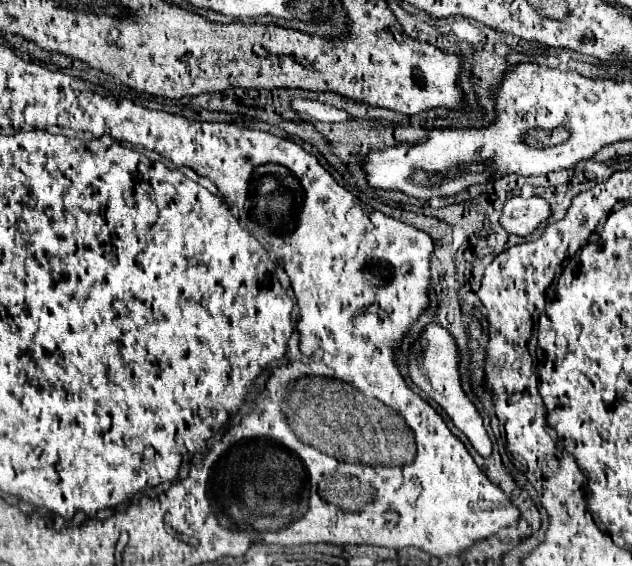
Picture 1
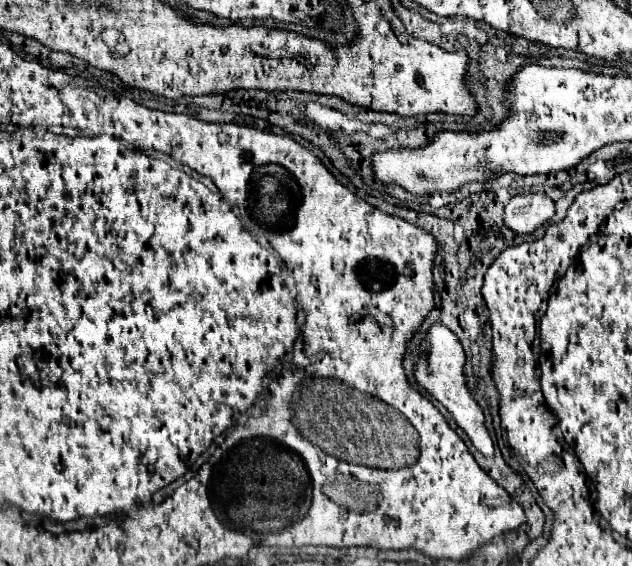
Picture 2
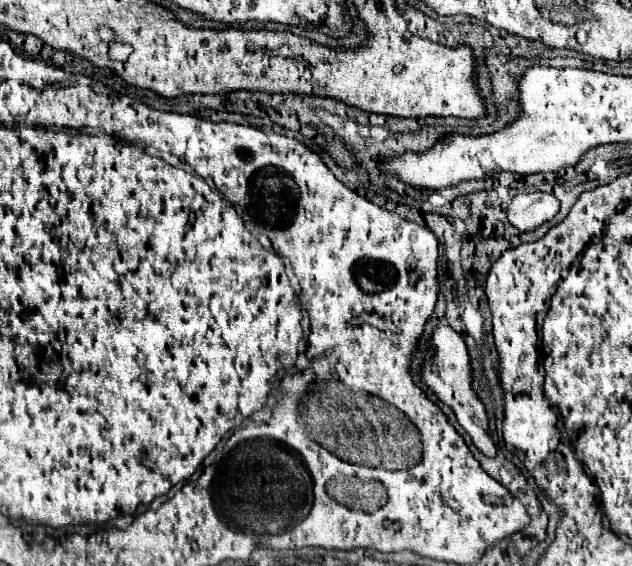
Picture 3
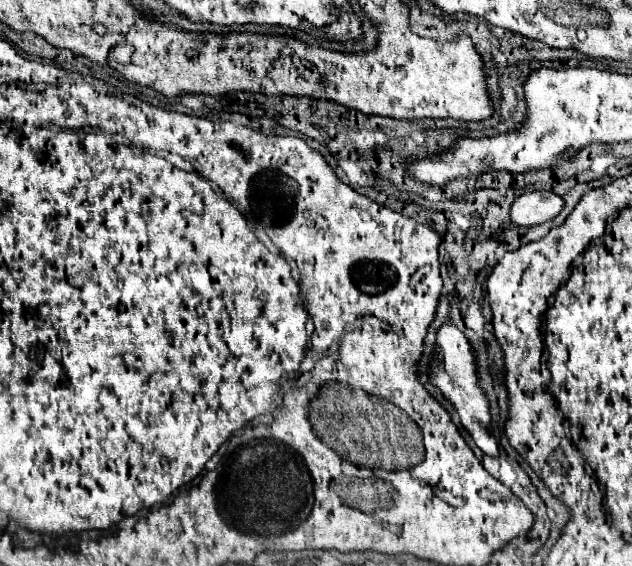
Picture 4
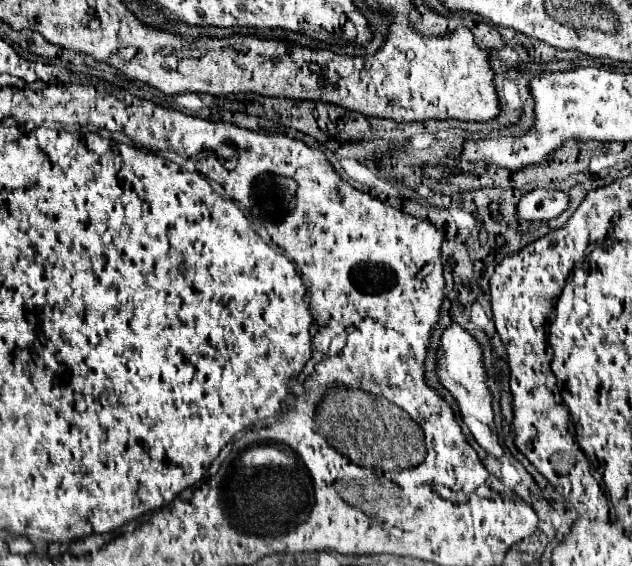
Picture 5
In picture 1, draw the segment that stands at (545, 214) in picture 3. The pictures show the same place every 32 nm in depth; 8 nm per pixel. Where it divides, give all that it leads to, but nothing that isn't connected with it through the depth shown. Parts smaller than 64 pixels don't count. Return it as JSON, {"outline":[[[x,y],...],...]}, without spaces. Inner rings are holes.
{"outline":[[[514,196],[506,202],[500,224],[506,228],[508,234],[530,236],[538,228],[538,224],[546,222],[550,216],[552,208],[548,200],[544,200],[542,196],[532,196],[532,198]]]}

